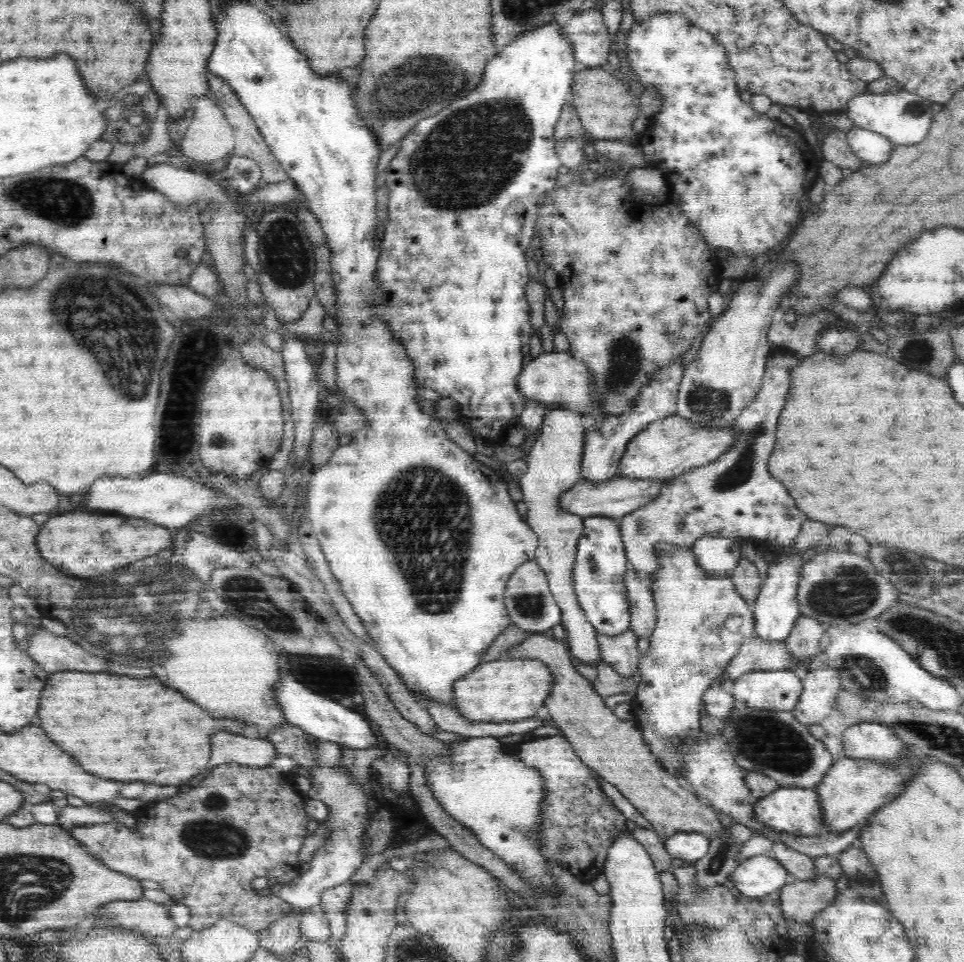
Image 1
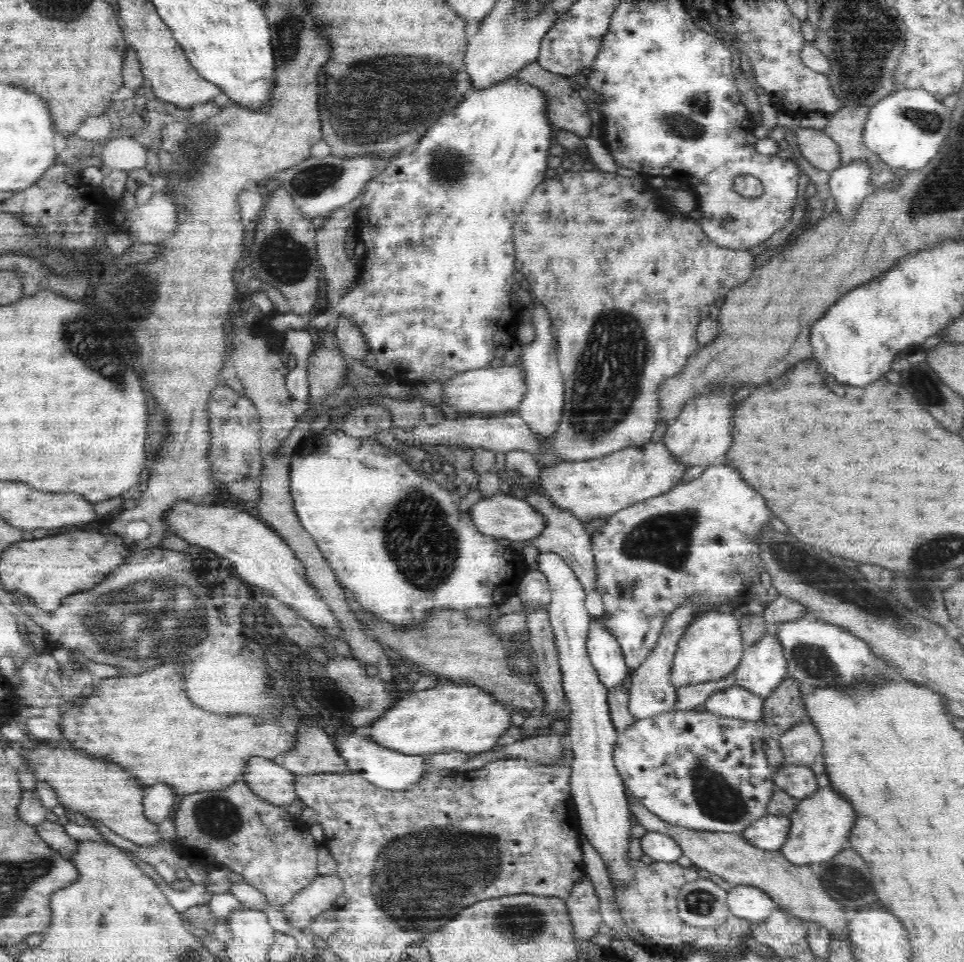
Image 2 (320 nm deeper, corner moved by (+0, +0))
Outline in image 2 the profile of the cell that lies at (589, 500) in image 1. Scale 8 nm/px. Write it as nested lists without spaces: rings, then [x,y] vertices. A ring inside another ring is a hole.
[[[496,493],[494,496],[482,498],[473,504],[469,517],[474,521],[476,531],[494,539],[506,539],[511,542],[531,541],[536,539],[546,528],[546,519],[525,501],[512,494]]]

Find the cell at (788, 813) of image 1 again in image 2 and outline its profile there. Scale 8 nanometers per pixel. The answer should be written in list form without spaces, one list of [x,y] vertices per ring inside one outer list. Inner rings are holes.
[[[766,814],[745,828],[741,835],[756,848],[774,851],[784,844],[791,827],[789,816]]]

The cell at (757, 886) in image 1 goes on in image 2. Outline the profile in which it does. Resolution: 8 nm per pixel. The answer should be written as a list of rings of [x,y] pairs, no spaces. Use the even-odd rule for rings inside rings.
[[[749,884],[732,886],[727,892],[728,908],[738,918],[761,923],[777,908],[777,904],[762,889]]]

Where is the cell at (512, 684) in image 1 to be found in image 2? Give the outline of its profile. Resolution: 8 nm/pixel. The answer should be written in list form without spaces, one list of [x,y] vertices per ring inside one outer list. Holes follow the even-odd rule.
[[[443,681],[441,685],[426,690],[412,692],[397,700],[380,718],[375,719],[368,732],[370,740],[384,748],[408,755],[430,755],[436,752],[478,753],[491,750],[512,724],[510,716],[513,711],[498,702],[489,692],[484,692],[476,684],[458,684]]]

